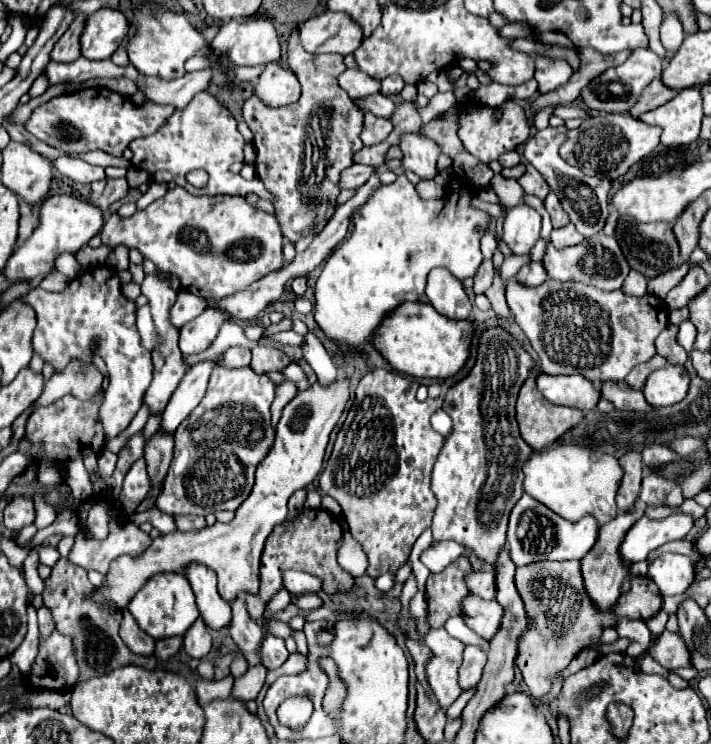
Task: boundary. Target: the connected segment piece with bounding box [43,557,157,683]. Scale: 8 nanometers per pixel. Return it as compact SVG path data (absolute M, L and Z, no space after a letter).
M61 557L53 569L51 575L45 579L45 589L43 589L43 603L51 609L55 617L55 625L63 635L73 637L75 641L75 657L81 667L79 681L91 679L91 677L101 677L107 675L109 671L135 663L145 669L155 669L157 659L155 655L143 657L143 655L133 655L129 647L125 647L123 639L119 637L119 625L121 625L121 611L115 607L95 607L89 599L85 599L95 587L87 579L87 571L73 565L69 559Z

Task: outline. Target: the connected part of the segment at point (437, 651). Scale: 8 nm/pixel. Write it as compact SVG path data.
M443 627L429 629L425 645L433 651L433 659L427 663L427 679L439 705L447 709L459 695L461 687L457 683L457 671L461 667L465 645L451 637Z

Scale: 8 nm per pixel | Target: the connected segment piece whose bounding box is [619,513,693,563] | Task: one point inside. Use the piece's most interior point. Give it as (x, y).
(647, 534)

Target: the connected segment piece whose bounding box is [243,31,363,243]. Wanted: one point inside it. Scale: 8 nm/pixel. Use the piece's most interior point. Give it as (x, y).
(301, 150)

